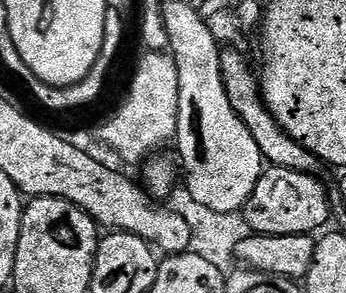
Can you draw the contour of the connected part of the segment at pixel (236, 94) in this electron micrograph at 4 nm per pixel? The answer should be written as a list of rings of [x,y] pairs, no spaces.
[[[225,48],[220,54],[222,61],[223,83],[226,85],[227,97],[234,111],[243,119],[243,123],[251,131],[251,136],[258,144],[258,149],[263,153],[265,160],[271,165],[288,168],[292,172],[304,172],[307,175],[321,176],[324,164],[314,157],[301,143],[294,141],[273,117],[260,93],[259,78],[250,69],[245,57],[236,49]]]

